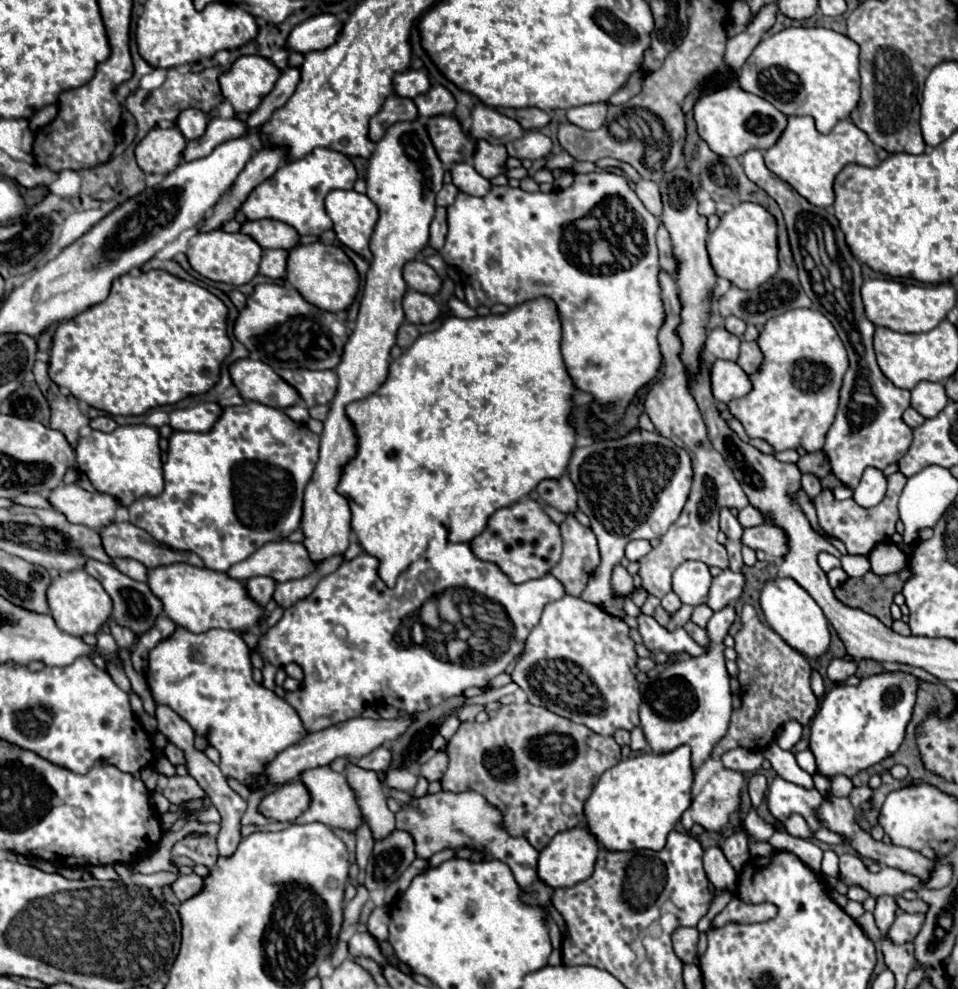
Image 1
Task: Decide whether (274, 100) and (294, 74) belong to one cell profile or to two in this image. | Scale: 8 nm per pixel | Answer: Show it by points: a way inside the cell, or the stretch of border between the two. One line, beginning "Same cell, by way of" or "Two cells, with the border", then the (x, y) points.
Same cell, by way of (273, 98)

